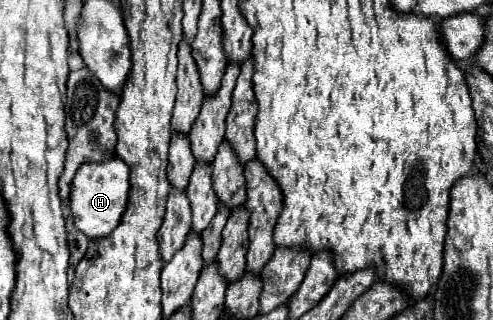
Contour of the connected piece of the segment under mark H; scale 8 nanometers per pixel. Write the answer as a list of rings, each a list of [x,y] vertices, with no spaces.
[[[110,158],[106,162],[84,162],[72,180],[70,188],[70,210],[74,216],[74,226],[88,238],[108,236],[122,218],[126,210],[130,192],[130,168],[120,158]]]

